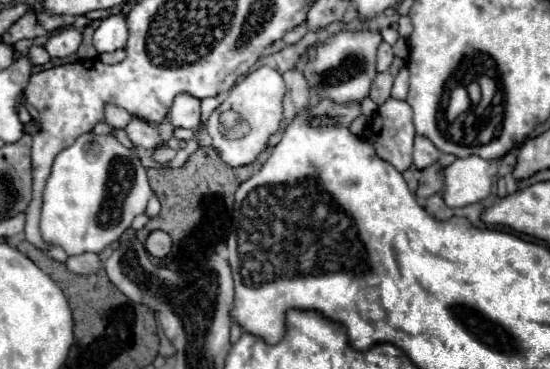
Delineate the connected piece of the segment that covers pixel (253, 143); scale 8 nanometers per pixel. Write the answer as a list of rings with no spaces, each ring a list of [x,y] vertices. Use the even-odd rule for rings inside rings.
[[[259,67],[251,71],[243,81],[239,81],[227,95],[227,99],[217,107],[207,123],[207,131],[213,139],[213,147],[219,157],[231,167],[243,167],[257,159],[257,155],[267,147],[269,137],[281,127],[283,121],[283,101],[285,83],[279,71],[271,67]]]

